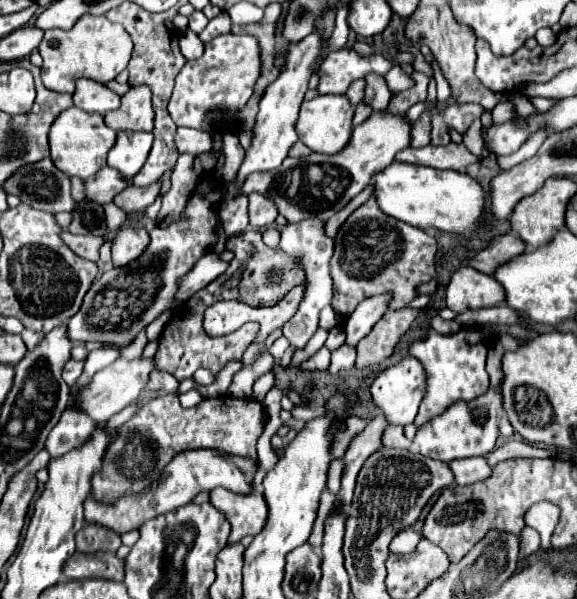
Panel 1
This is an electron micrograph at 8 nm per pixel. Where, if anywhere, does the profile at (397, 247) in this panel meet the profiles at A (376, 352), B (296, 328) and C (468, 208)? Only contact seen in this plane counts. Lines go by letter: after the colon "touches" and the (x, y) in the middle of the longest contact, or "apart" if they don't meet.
A: touches (398, 309)
B: touches (330, 273)
C: touches (394, 217)

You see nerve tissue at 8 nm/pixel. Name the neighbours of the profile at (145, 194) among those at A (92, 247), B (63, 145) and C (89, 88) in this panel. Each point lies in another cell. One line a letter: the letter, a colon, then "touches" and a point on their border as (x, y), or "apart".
A: apart
B: apart
C: apart

